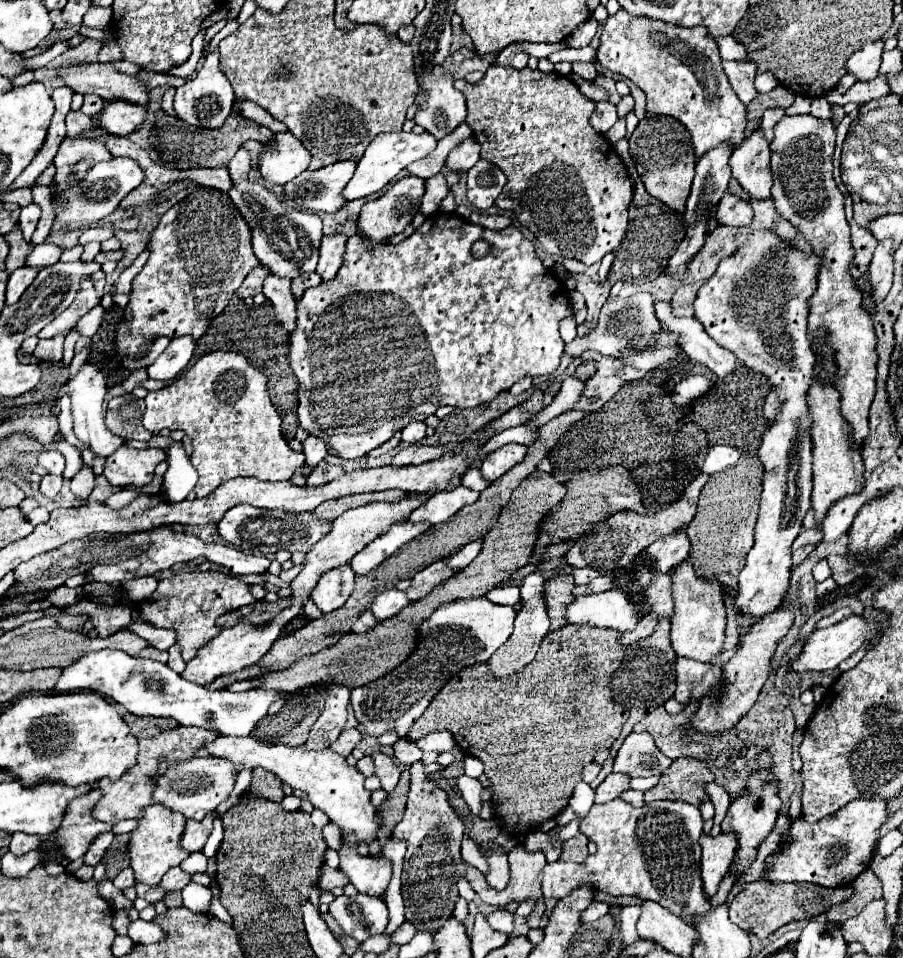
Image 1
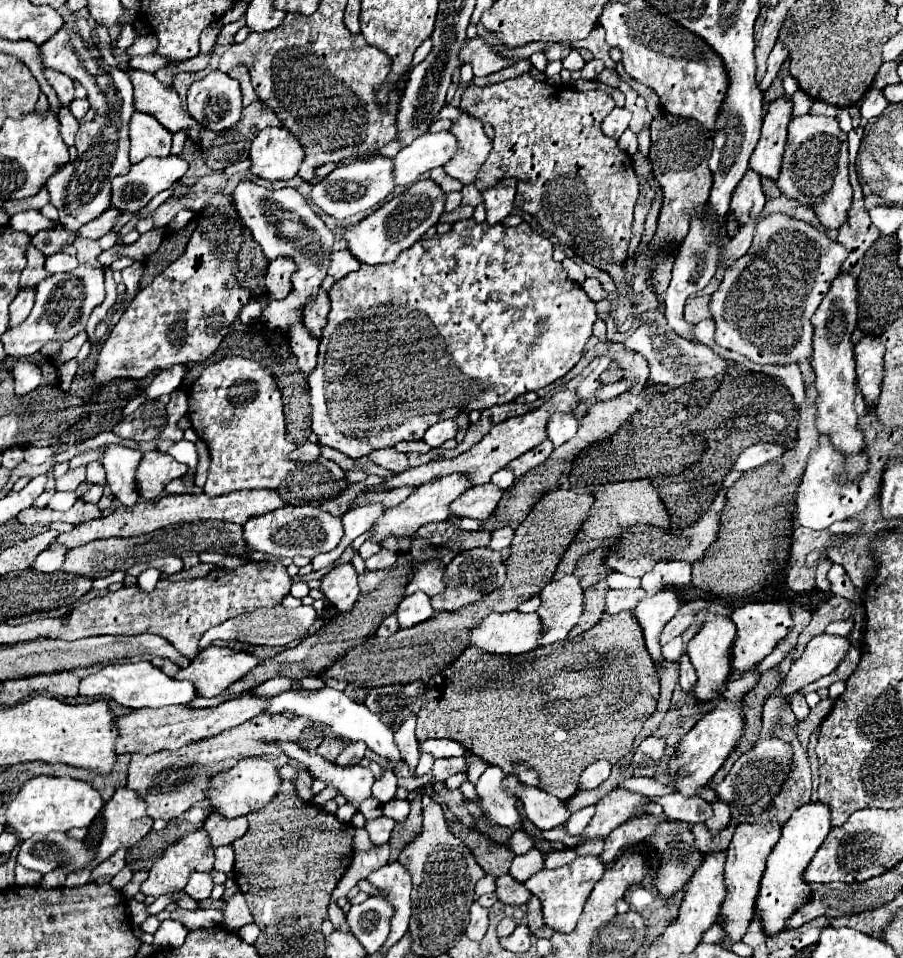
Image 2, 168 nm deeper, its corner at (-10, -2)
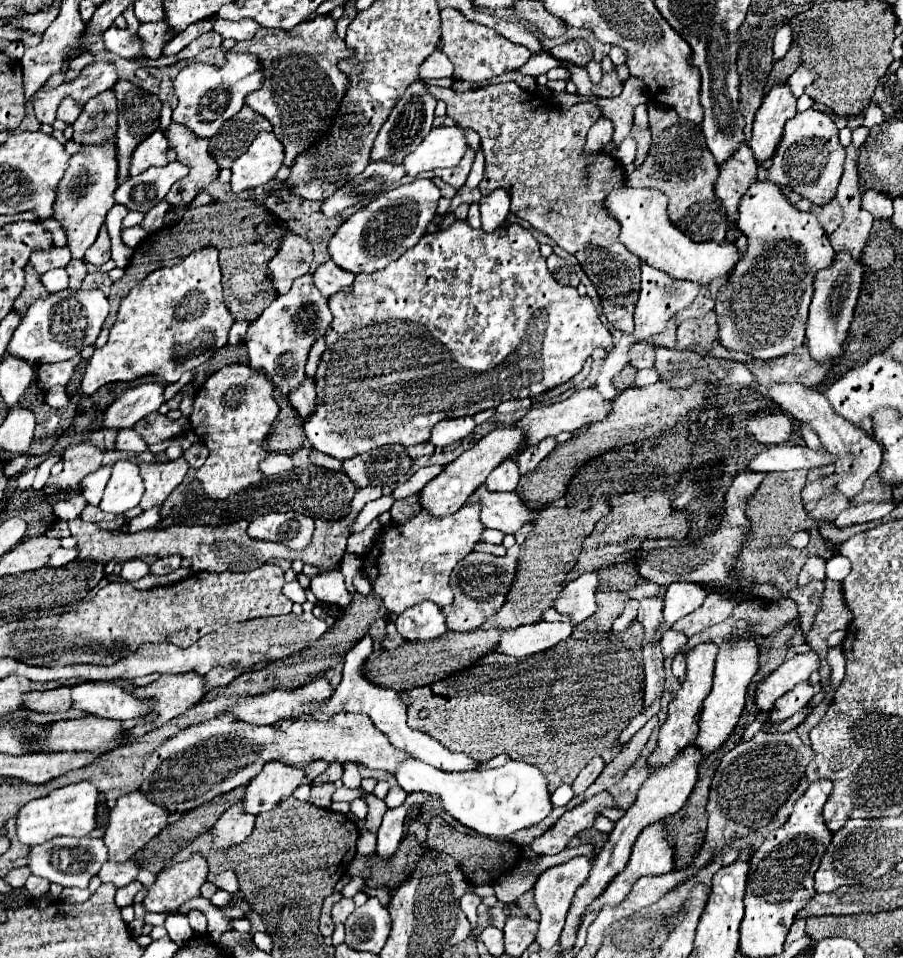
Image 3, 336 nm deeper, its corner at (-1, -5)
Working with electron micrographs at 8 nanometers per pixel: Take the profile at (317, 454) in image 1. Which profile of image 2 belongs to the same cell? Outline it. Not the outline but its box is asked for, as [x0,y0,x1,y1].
[286,442,320,462]

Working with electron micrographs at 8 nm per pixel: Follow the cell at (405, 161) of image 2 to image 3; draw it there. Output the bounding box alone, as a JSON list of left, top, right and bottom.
[403,127,467,179]

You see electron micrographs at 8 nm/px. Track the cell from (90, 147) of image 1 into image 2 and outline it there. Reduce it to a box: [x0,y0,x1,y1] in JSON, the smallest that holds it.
[40,20,136,232]

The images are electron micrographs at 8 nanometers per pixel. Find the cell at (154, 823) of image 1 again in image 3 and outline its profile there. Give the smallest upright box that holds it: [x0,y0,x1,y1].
[143,853,207,913]

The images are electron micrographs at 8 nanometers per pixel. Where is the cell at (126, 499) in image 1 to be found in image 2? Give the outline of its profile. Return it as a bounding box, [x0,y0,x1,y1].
[102,444,142,507]

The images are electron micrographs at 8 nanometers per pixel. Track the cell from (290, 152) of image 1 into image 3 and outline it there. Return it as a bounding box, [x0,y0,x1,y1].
[231,133,283,193]

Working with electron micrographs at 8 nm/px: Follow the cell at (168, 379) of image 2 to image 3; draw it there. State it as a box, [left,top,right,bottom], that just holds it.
[105,383,163,429]

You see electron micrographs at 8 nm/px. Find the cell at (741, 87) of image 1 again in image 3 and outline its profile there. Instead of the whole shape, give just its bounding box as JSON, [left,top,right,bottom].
[773,25,791,61]

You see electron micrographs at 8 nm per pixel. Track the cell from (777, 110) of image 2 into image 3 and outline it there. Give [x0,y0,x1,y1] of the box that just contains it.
[749,85,797,163]

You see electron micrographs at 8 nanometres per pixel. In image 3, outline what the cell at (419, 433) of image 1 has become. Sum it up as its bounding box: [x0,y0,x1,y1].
[429,417,475,447]

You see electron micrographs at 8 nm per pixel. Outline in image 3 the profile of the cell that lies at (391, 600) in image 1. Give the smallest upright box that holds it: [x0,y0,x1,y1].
[395,601,447,641]

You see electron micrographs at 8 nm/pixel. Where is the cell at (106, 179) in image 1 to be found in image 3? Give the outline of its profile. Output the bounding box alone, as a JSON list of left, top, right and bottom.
[115,161,189,211]

